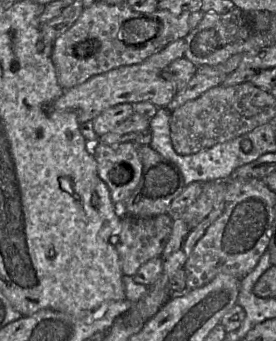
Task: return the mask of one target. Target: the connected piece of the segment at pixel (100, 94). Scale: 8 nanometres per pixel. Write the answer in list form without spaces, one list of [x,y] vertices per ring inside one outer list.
[[[178,39],[143,62],[114,68],[92,76],[87,81],[70,89],[57,98],[50,106],[59,111],[73,111],[79,123],[93,120],[104,110],[118,104],[150,102],[158,107],[166,107],[176,95],[174,85],[162,77],[162,71],[174,60],[184,56],[185,42]]]

